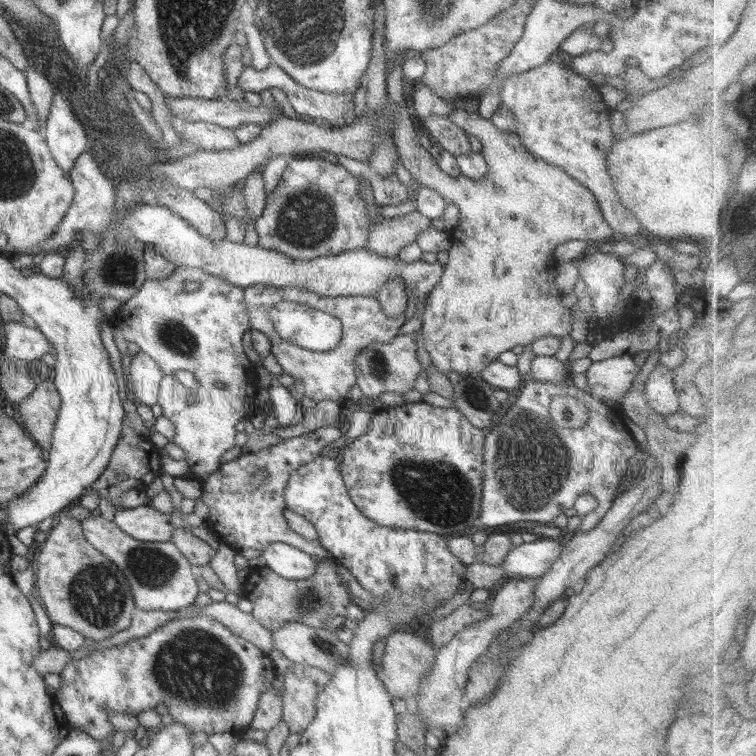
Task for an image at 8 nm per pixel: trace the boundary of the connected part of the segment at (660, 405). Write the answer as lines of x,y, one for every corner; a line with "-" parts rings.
659,362
645,382
644,392
648,398
648,406
662,415
681,410
672,380
673,369

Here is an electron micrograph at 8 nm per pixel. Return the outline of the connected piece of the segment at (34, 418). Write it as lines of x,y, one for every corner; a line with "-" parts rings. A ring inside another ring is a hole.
49,368
49,377
42,377
30,396
18,402
16,410
23,428
45,452
50,451
52,447
52,429
58,419
58,409
61,405
51,371

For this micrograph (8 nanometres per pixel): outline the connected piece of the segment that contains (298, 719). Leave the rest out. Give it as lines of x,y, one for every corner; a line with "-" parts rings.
293,663
288,672
284,674
284,692
282,693
283,714
281,719
290,728
290,733
301,734
315,718
317,695
331,680
331,674
320,668

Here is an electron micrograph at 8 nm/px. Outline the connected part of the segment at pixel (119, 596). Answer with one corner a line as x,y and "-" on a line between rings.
69,508
60,511
57,519
58,524
48,530
46,542
39,548
34,547
31,557
37,570
37,588
34,588
34,591
39,604
45,609
52,623
71,628
91,641
104,640
128,628
133,612
137,609
128,579
106,555
83,538
81,522
70,515

